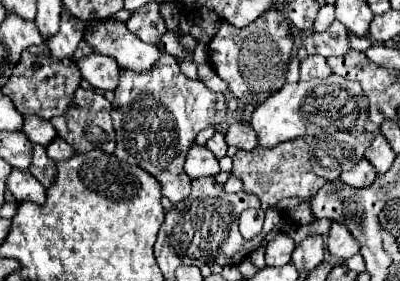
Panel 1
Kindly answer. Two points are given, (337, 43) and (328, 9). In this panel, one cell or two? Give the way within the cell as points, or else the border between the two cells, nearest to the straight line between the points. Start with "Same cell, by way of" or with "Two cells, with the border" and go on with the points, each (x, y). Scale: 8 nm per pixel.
Two cells, with the border (311, 32), (317, 34), (325, 32), (325, 30), (336, 19)

